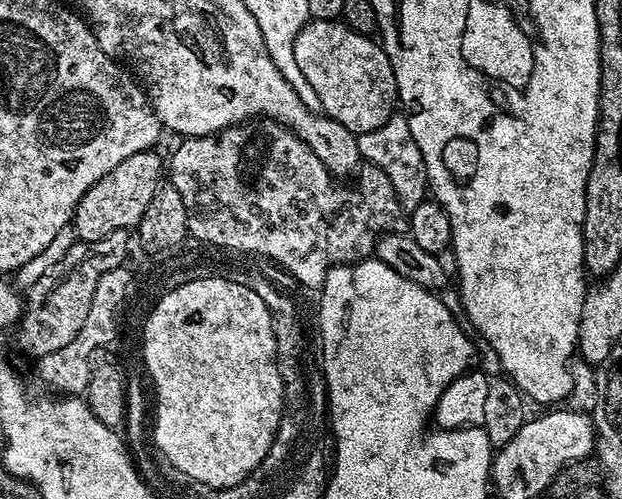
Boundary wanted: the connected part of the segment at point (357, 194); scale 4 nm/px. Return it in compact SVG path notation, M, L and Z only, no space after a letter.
M251 121L237 127L229 127L226 131L220 131L217 135L195 135L181 140L182 143L174 151L174 156L168 159L168 183L169 186L180 193L180 198L184 200L184 209L188 213L188 230L201 236L202 239L211 239L216 243L230 245L232 251L244 253L251 251L254 255L263 255L266 259L271 259L274 263L279 263L286 271L294 274L294 279L298 283L303 283L306 287L321 289L328 273L333 267L346 267L349 263L360 263L364 259L369 259L375 254L375 247L380 236L387 229L393 228L394 222L404 215L402 206L398 203L396 191L392 189L392 181L384 177L384 173L378 167L369 165L363 166L357 172L358 187L345 187L345 182L339 181L332 175L327 167L322 164L320 157L308 149L308 145L295 135L288 127L273 121Z

